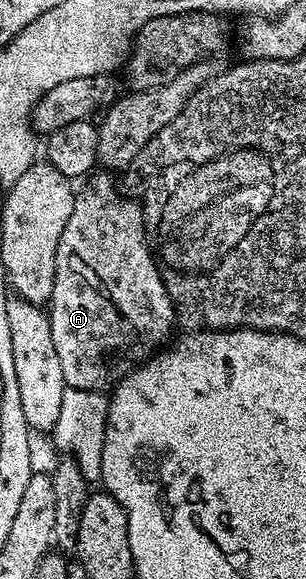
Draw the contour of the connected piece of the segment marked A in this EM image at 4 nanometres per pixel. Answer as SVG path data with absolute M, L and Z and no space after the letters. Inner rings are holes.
M95 174L89 180L89 182L91 181L90 191L79 190L77 192L72 217L68 217L68 225L64 225L64 233L60 233L60 241L56 245L56 281L52 285L48 314L50 316L50 328L52 329L52 345L56 345L56 354L60 356L60 369L64 369L66 386L106 393L117 385L129 371L141 367L151 355L155 354L167 342L166 334L169 333L170 326L172 328L175 326L176 316L174 302L168 297L168 289L164 285L162 274L158 272L157 262L146 237L146 222L142 216L141 206L135 200L133 203L132 200L117 195L114 192L114 183L109 179L109 177L111 178L109 174L106 174L107 176L97 175Z

